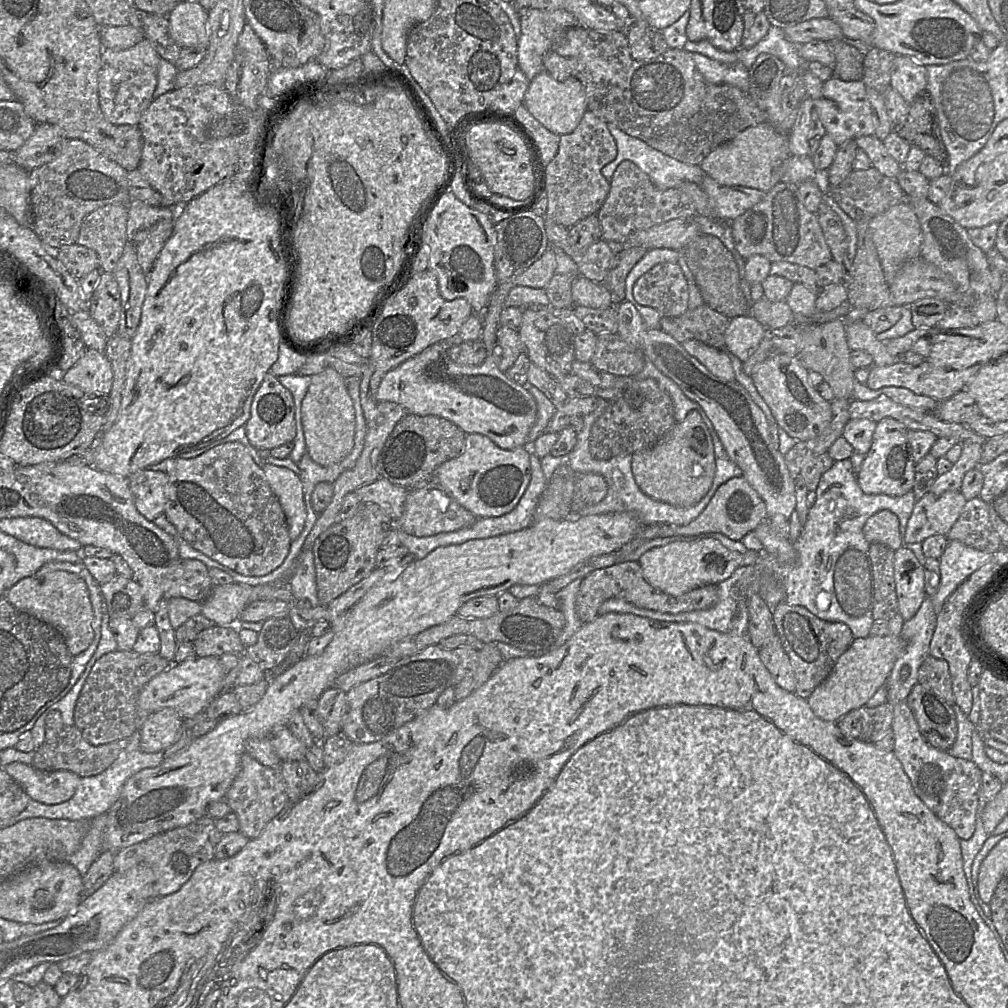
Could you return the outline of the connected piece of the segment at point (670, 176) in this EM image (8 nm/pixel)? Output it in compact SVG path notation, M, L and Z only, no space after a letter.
M612 123L608 124L608 130L616 142L616 157L613 161L606 164L601 172L602 175L610 182L618 165L625 160L629 160L637 165L644 173L646 173L653 184L659 189L674 188L683 182L692 182L700 184L705 176L700 166L690 165L679 160L676 160L648 145L643 140L630 136L624 131L620 130Z

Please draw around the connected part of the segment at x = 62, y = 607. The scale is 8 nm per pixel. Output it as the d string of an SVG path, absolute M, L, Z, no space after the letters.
M53 571L45 575L31 575L19 580L6 591L4 597L18 610L27 612L53 626L63 636L72 656L85 651L93 641L94 613L85 581L77 574Z

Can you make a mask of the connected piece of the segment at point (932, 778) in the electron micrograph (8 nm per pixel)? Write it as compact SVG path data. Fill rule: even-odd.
M906 700L893 706L891 729L895 737L893 752L901 762L916 795L955 831L959 839L969 839L975 831L983 772L972 760L955 758L931 746L922 736Z

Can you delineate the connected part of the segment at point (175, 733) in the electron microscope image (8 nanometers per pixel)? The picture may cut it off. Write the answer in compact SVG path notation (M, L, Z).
M172 708L151 713L140 729L140 747L143 752L157 753L169 748L180 737L181 716Z

